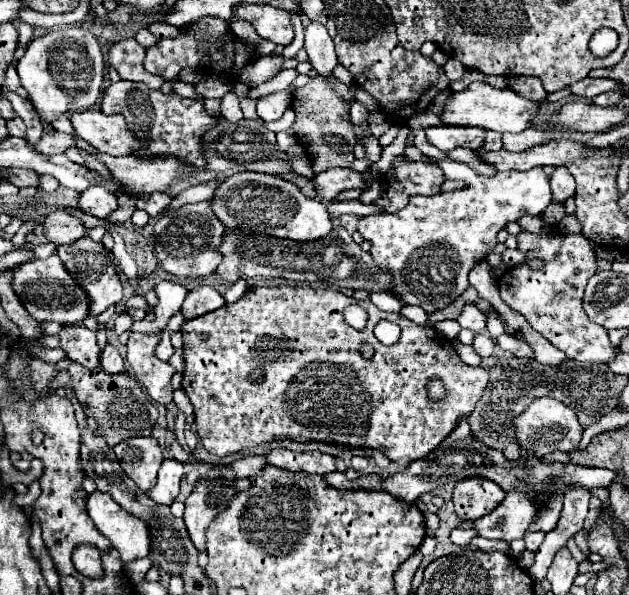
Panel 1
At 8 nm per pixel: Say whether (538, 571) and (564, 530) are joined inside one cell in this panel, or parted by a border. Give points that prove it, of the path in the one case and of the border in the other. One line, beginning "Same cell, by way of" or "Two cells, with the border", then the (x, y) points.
Same cell, by way of (546, 550)

